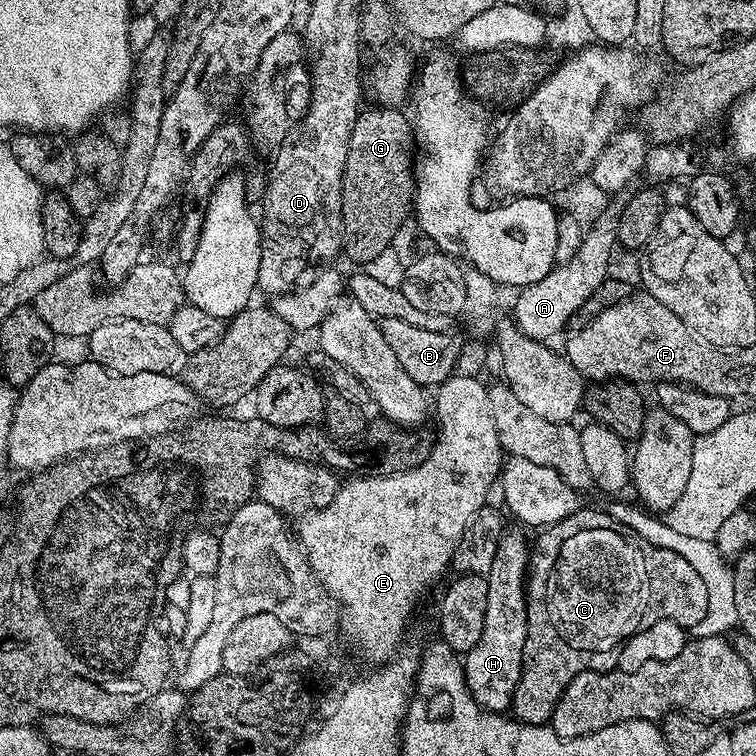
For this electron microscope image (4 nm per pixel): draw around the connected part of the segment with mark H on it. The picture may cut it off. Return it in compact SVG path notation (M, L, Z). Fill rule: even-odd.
M509 527L501 536L498 544L498 554L486 573L488 589L486 590L486 622L482 622L482 638L474 642L474 646L463 653L462 663L464 677L470 694L480 703L485 712L507 713L512 706L512 695L518 686L519 675L522 674L523 647L527 636L527 594L525 579L529 563L530 540L519 532L519 527Z

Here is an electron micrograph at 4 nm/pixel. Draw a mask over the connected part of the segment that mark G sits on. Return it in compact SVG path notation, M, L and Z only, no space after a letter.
M396 106L365 107L354 122L350 150L346 158L345 177L356 179L356 201L344 201L343 255L366 266L370 258L382 254L400 232L404 219L414 208L414 128Z

